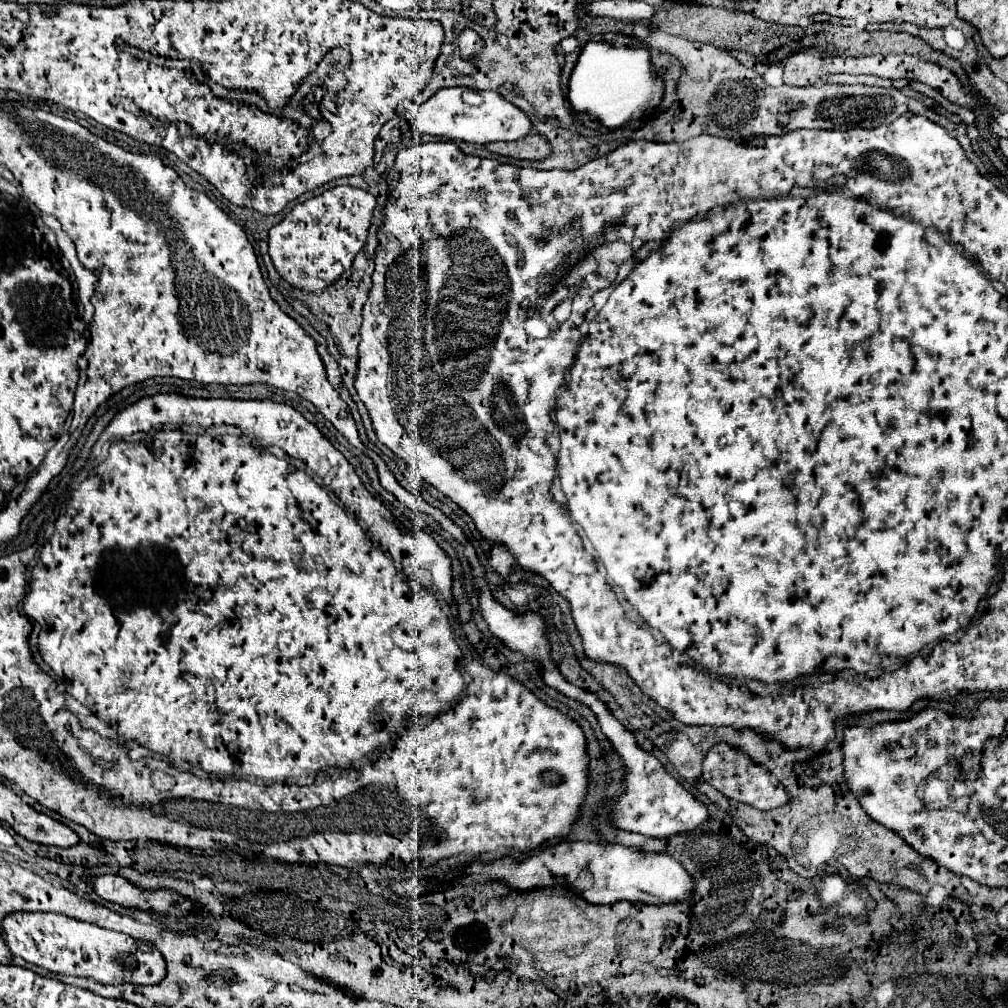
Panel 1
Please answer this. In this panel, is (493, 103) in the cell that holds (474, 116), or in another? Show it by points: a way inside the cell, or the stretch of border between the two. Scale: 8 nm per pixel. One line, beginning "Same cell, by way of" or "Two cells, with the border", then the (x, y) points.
Same cell, by way of (483, 110)

